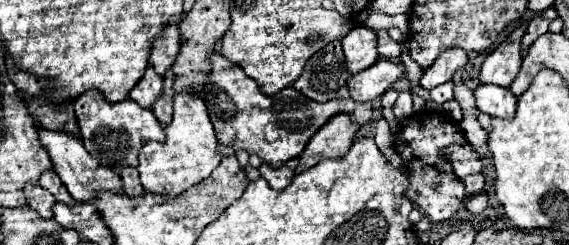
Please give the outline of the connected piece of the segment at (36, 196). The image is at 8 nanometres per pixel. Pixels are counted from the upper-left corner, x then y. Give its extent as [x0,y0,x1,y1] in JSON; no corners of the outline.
[25,184,55,220]

